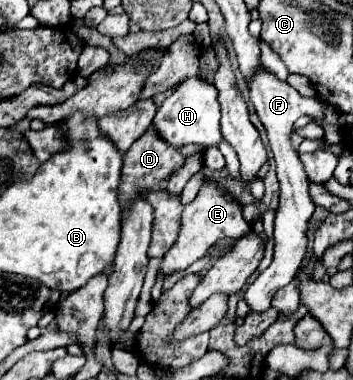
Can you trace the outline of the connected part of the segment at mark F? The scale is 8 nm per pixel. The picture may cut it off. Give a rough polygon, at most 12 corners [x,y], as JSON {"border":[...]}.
{"border":[[266,69],[250,99],[268,133],[280,183],[274,259],[246,289],[266,311],[308,253],[316,209],[290,133],[296,119],[323,117]]}

